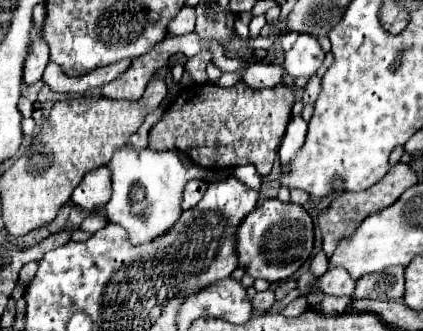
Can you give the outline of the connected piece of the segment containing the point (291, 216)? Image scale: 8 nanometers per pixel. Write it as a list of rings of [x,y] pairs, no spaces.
[[[277,198],[265,200],[253,212],[249,212],[237,228],[235,252],[239,268],[251,278],[263,278],[267,282],[281,282],[293,276],[313,250],[313,222],[301,204],[281,202]]]

